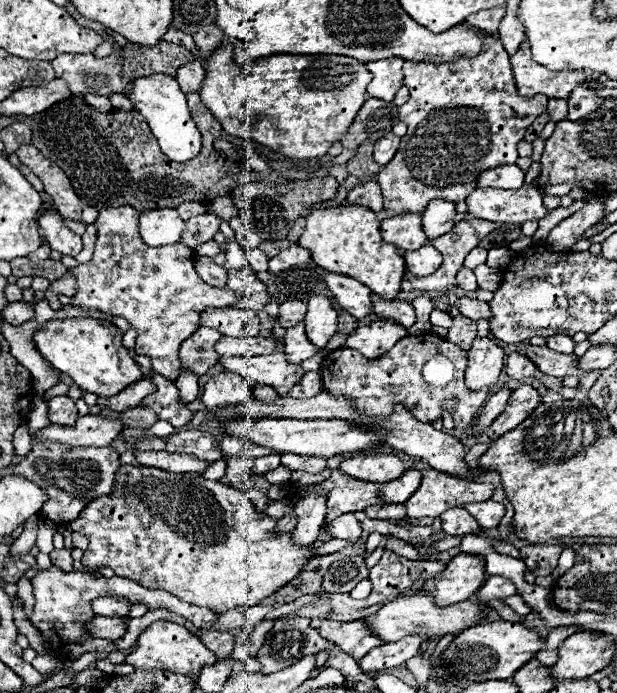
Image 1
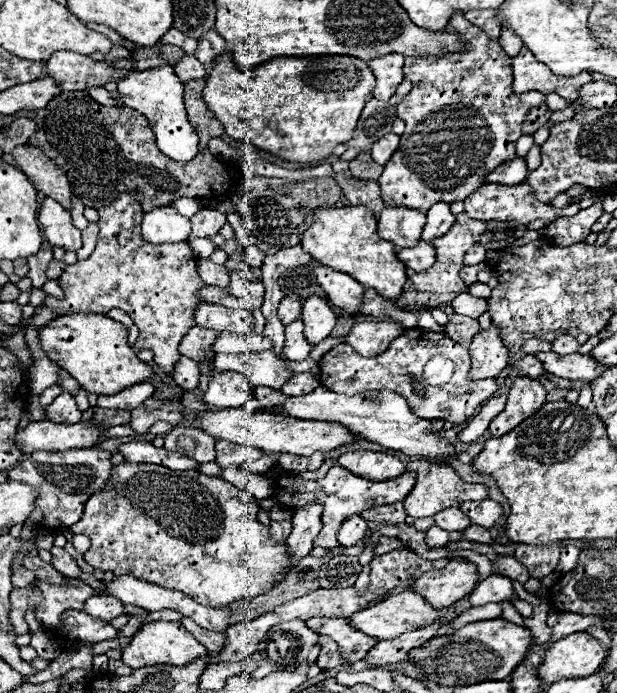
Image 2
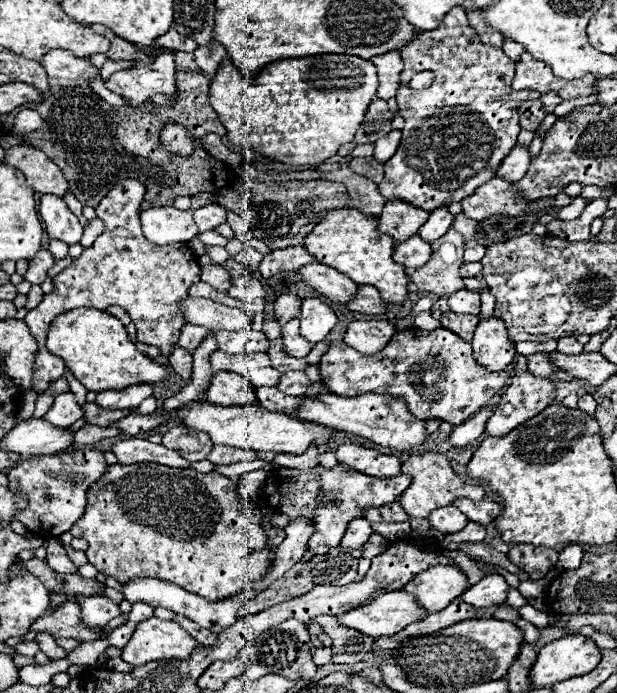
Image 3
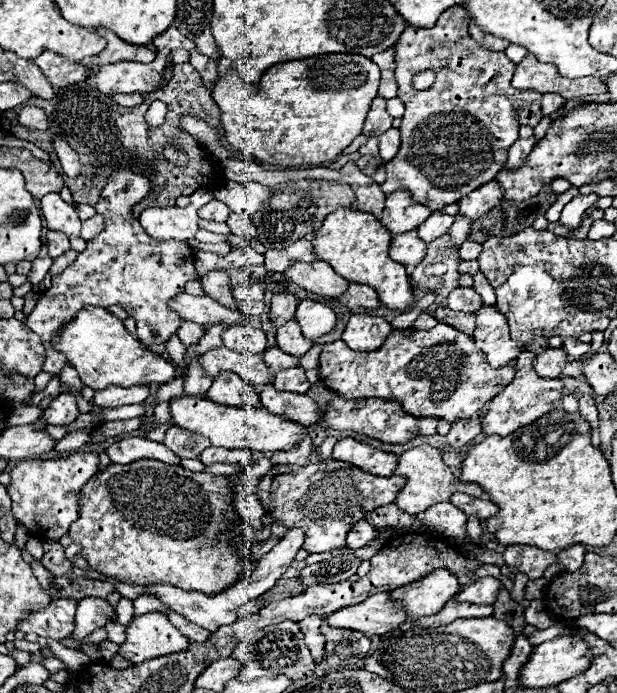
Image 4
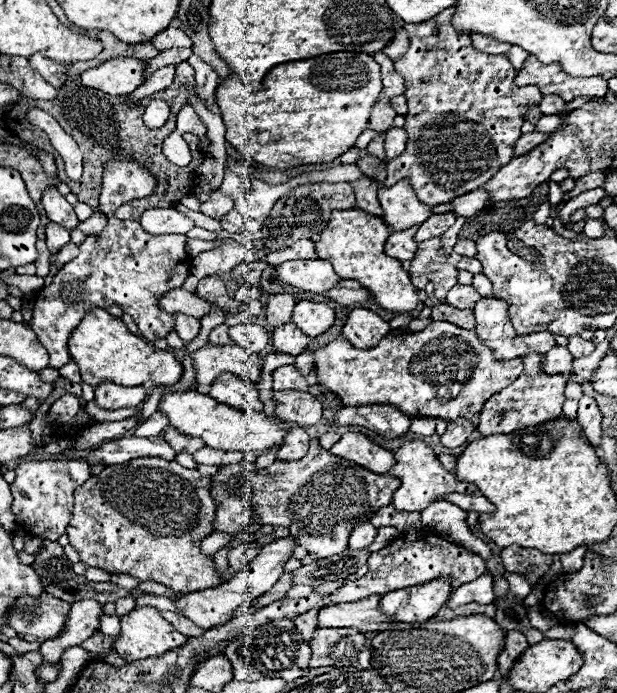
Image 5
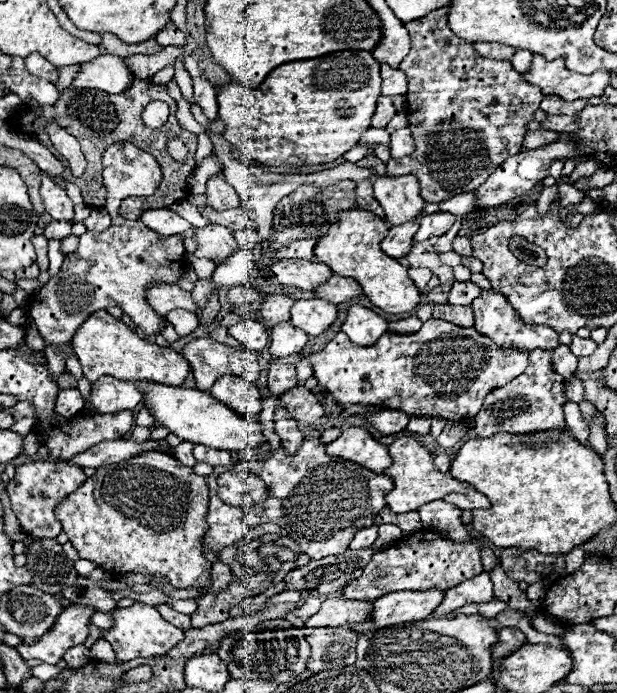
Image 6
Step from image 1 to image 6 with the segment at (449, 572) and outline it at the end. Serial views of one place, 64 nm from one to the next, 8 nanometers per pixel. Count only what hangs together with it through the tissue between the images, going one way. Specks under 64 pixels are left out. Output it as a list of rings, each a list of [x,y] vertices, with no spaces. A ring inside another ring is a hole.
[[[438,588],[390,592],[374,600],[372,622],[378,628],[386,628],[402,622],[420,622],[428,618],[442,600],[444,600],[444,590]]]

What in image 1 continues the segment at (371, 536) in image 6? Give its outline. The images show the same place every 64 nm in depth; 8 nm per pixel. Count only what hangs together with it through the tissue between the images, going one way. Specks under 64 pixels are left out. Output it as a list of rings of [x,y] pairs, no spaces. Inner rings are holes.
[[[342,514],[330,522],[324,524],[324,530],[328,530],[332,534],[332,538],[340,538],[340,540],[358,540],[362,534],[360,522],[354,518],[354,514]]]

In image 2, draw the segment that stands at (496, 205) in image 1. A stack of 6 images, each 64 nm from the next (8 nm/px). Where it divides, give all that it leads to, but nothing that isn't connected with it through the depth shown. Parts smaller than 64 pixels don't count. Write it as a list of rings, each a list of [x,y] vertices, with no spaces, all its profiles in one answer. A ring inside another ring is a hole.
[[[482,184],[476,192],[472,192],[466,200],[464,200],[464,206],[466,206],[466,214],[474,220],[500,220],[500,222],[508,222],[508,220],[516,220],[520,224],[528,224],[536,218],[542,218],[542,220],[556,220],[560,216],[574,216],[580,212],[578,204],[572,204],[568,208],[552,208],[552,206],[546,206],[544,202],[540,202],[534,194],[534,190],[528,186],[528,184],[520,184],[520,186],[500,186],[500,184]]]

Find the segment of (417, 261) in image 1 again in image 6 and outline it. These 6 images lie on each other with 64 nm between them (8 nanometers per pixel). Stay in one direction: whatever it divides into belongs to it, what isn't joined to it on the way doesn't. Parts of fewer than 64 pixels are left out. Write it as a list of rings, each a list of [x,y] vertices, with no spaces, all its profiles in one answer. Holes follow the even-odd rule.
[[[406,222],[400,226],[392,226],[390,234],[382,240],[382,250],[384,254],[392,256],[392,258],[404,258],[410,248],[412,248],[412,238],[418,230],[418,222]]]

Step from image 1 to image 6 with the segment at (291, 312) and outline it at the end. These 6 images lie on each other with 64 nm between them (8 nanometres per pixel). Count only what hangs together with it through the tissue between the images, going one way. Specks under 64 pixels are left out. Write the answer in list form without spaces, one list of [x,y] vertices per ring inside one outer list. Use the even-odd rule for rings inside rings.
[[[284,294],[266,296],[266,300],[260,304],[260,312],[262,312],[264,324],[266,326],[276,326],[280,322],[290,320],[292,304],[294,304],[294,300],[290,296],[284,296]]]

